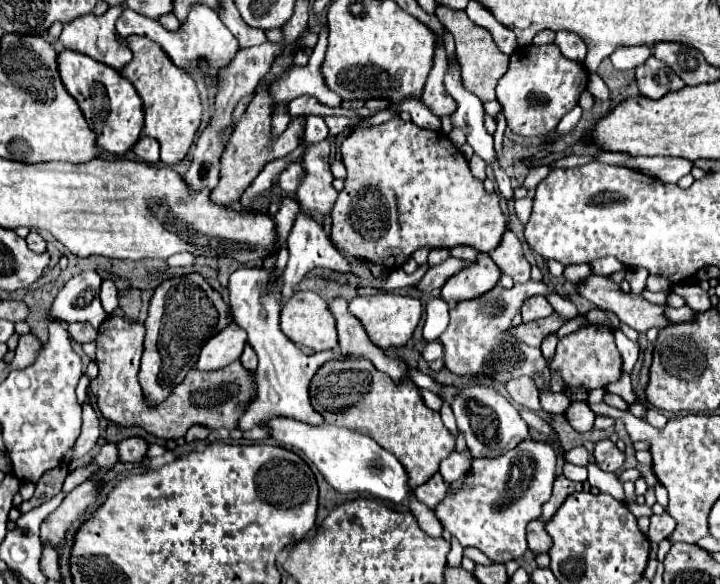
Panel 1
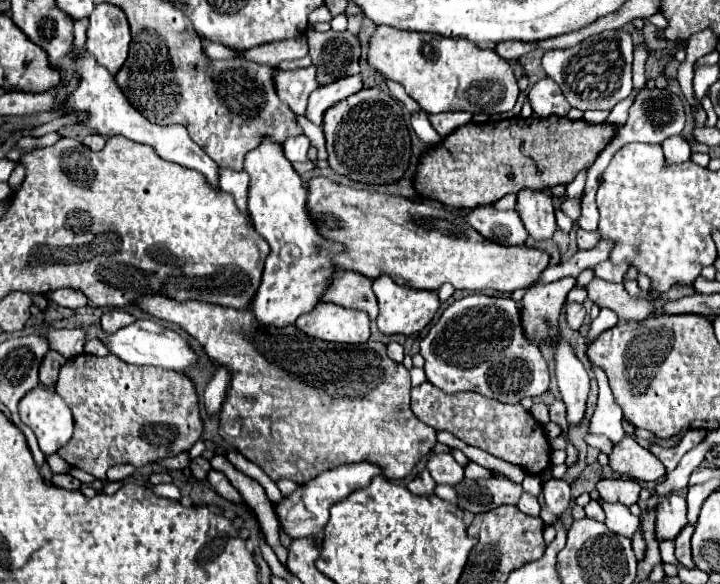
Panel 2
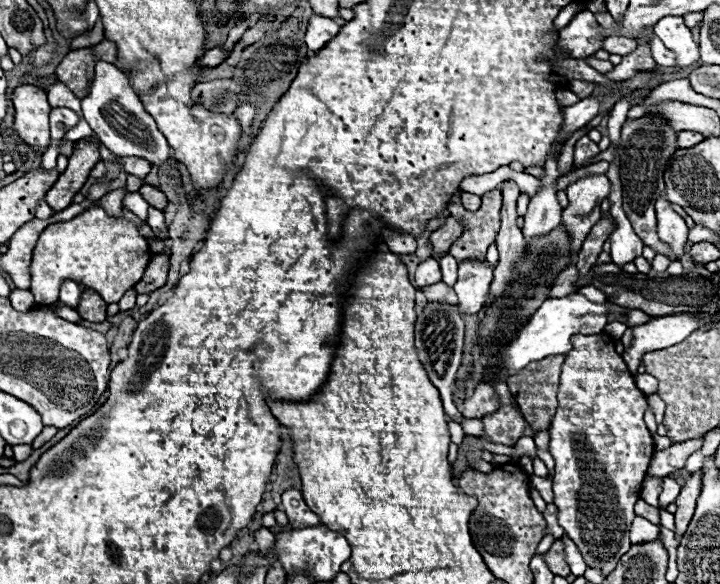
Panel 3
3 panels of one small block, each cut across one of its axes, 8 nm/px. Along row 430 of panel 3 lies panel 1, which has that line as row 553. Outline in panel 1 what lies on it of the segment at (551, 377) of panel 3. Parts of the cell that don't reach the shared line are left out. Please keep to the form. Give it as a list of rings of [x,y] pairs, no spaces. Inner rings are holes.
[[[532,520],[528,524],[528,548],[534,554],[542,554],[542,552],[548,552],[550,546],[552,546],[552,538],[544,530],[544,522],[542,520]]]

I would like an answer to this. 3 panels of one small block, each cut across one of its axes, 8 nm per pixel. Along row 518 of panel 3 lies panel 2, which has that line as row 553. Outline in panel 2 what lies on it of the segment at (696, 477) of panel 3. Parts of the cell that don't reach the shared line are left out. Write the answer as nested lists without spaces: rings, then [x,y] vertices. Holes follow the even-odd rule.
[[[688,524],[678,536],[676,536],[676,558],[680,560],[680,564],[694,568],[692,564],[692,552],[690,552],[690,538],[694,534],[694,524]]]

